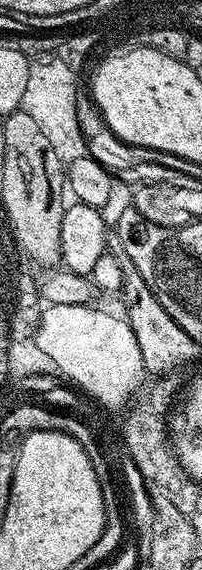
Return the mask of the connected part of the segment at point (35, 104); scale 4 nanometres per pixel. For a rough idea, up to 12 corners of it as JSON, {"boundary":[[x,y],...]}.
{"boundary":[[31,62],[21,110],[63,164],[87,155],[76,125],[79,76]]}

